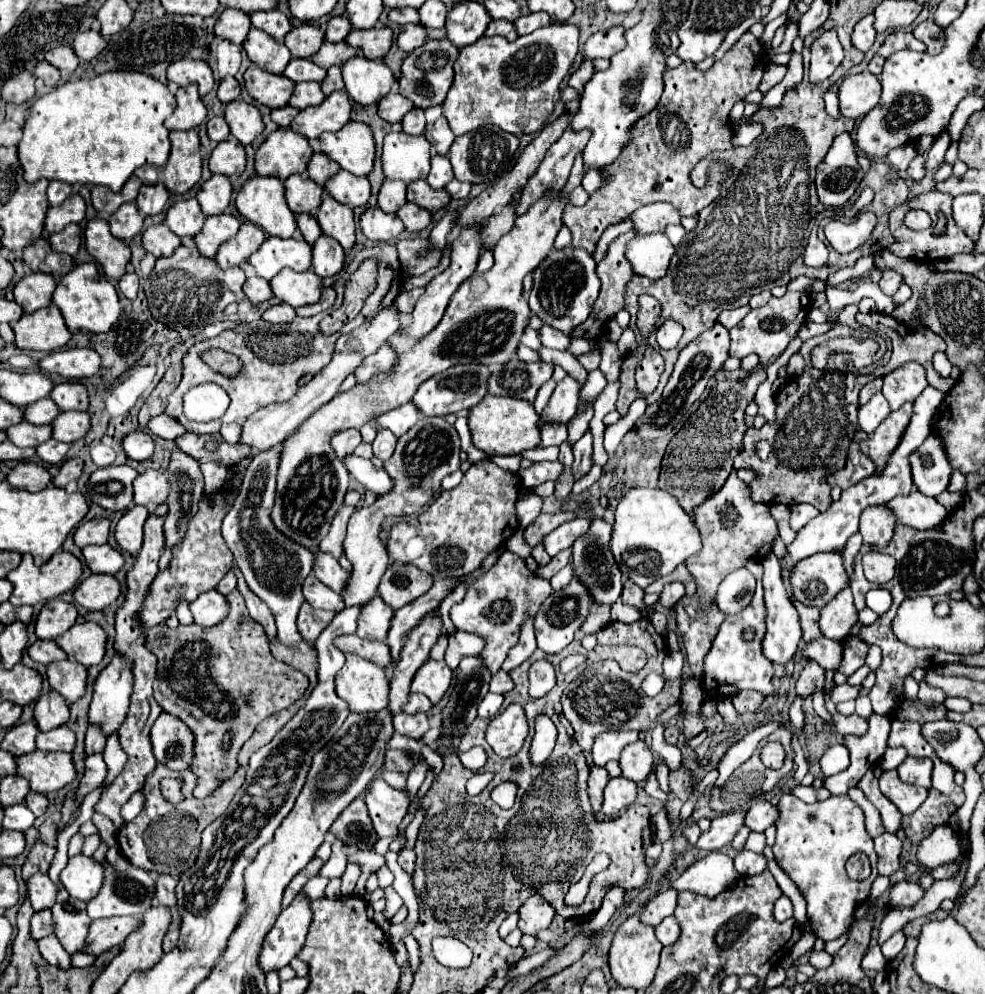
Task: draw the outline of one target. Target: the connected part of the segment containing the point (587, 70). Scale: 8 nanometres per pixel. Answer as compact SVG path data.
M583 60L583 64L581 64L581 68L569 78L569 86L573 86L575 90L579 90L579 92L583 92L583 86L593 78L593 74L595 74L595 68L593 68L593 60Z

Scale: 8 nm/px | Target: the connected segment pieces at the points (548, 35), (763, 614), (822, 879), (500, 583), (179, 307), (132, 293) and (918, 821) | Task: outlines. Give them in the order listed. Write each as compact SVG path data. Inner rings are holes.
M551 22L509 42L503 36L481 38L459 50L455 80L441 104L441 112L455 136L493 124L515 136L537 134L553 118L561 80L569 74L579 52L579 28Z
M749 562L745 568L755 576L757 580L757 592L751 600L751 604L741 610L737 616L727 616L725 622L721 624L721 634L717 634L717 640L713 640L713 648L709 656L705 658L705 674L703 674L703 688L707 692L715 692L717 696L731 696L739 690L757 690L765 696L773 694L771 678L773 678L773 664L767 660L761 652L761 640L765 636L765 620L767 620L767 610L765 610L765 600L763 600L763 586L761 586L761 576L763 576L763 566L759 562ZM745 628L755 628L755 640L753 642L743 642L741 632Z
M783 794L779 806L779 820L777 820L777 840L773 846L773 854L779 860L779 866L789 874L789 878L797 884L797 888L803 892L805 900L807 900L807 914L811 918L811 922L815 924L815 936L827 940L833 940L841 934L845 934L849 930L849 920L853 910L867 900L871 884L877 876L877 854L873 852L873 838L867 834L865 830L865 822L863 822L863 812L861 808L847 796L829 796L825 802L817 802L817 804L805 804L803 800L799 800L795 794ZM855 852L865 852L871 858L871 866L873 872L867 880L863 882L855 882L847 876L845 872L845 862L849 860L849 856L853 856Z
M505 550L495 566L491 566L481 578L469 584L465 598L453 604L451 620L457 630L481 636L485 640L485 648L479 654L481 662L491 674L497 674L503 660L507 658L507 652L519 642L521 626L527 620L535 618L535 614L539 612L545 598L549 598L549 594L551 584L539 578L535 572L531 572L525 566L523 558Z
M179 246L173 256L157 258L157 264L145 282L145 290L153 318L171 330L177 330L181 336L187 336L215 322L231 302L241 302L245 298L243 284L245 272L241 268L223 270L217 260L201 256L197 248Z
M135 272L125 274L125 278L119 280L119 290L121 290L129 300L135 300L137 290L139 290L139 278L137 278L137 274L135 274Z
M933 788L929 790L927 800L921 804L921 808L917 808L917 812L903 816L901 826L911 842L921 842L933 832L935 826L945 824L953 812L955 812L955 804Z

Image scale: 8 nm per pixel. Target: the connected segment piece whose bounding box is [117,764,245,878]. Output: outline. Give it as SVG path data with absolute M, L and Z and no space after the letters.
M161 764L157 766L157 772L153 772L153 776L149 776L149 780L145 782L145 788L143 788L145 798L147 798L143 812L133 822L125 824L123 830L119 830L117 842L119 842L123 856L135 868L145 868L145 870L155 872L155 874L171 874L175 878L175 876L181 876L181 872L185 872L187 868L191 868L195 864L199 850L201 850L201 832L205 830L205 826L211 820L215 820L221 812L225 812L235 790L245 780L245 768L239 766L235 776L225 780L225 784L221 784L219 790L215 790L213 804L207 804L207 806L167 802L161 794L159 782L163 778L173 778L173 776L175 776L175 772L169 770L167 766L161 766Z

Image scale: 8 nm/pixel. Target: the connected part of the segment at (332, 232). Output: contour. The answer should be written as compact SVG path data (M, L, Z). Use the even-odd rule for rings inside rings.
M325 198L319 206L317 222L323 230L323 234L335 238L343 250L351 250L355 244L355 222L353 222L353 210L345 204L339 204L333 198Z

